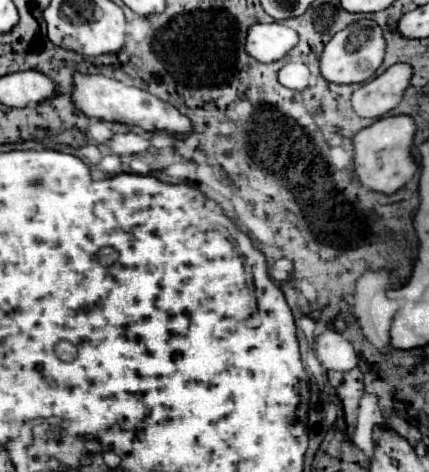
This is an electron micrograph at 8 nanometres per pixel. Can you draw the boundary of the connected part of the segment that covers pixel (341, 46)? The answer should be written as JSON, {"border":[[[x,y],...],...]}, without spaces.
{"border":[[[358,20],[340,30],[324,48],[320,56],[320,72],[328,84],[360,84],[374,78],[384,58],[384,38],[382,30],[374,20]]]}

